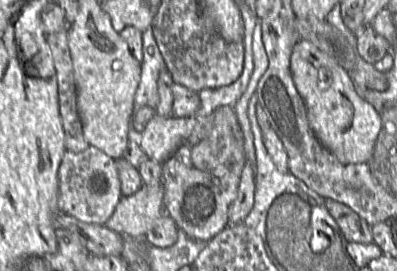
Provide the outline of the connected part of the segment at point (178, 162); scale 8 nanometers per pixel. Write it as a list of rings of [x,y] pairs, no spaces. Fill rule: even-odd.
[[[233,106],[196,118],[186,141],[162,163],[164,212],[190,238],[209,242],[229,225],[229,207],[237,196],[246,162],[244,135]]]

